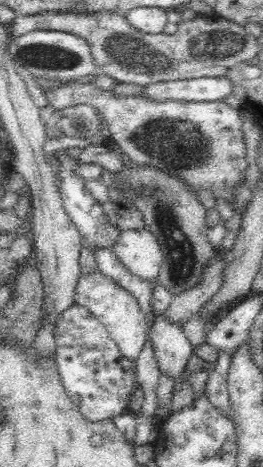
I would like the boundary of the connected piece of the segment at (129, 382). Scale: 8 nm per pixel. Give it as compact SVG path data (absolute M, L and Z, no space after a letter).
M69 305L59 313L53 325L56 340L56 363L61 382L71 402L89 422L103 422L128 411L130 395L135 389L134 363L123 358L107 328L80 305Z

